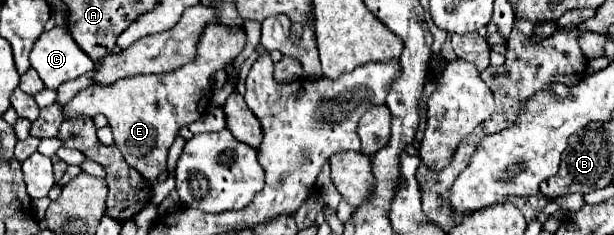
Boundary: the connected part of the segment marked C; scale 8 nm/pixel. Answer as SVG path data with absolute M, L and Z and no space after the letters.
M54 27L38 37L30 53L30 65L38 71L46 89L58 89L62 83L96 67L92 59L76 47L76 41L68 35L66 27Z

